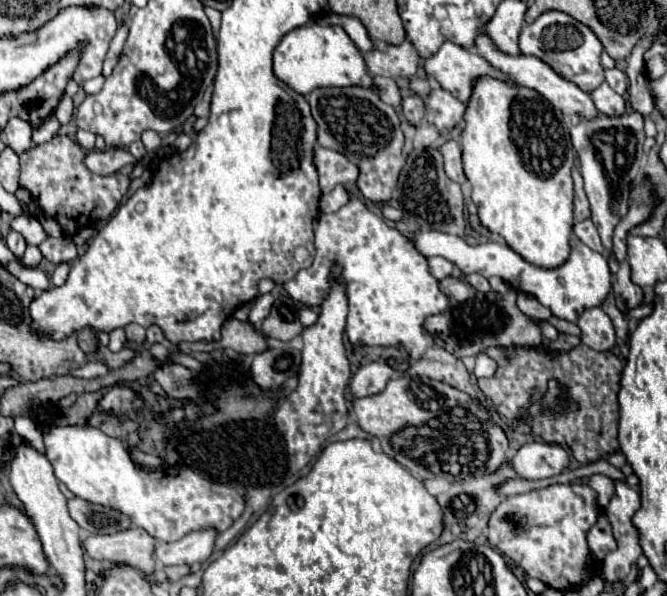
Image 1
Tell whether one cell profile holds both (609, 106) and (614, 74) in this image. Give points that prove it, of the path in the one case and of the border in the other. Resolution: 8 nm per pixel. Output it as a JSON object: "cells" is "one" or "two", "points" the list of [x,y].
{"cells":"two","points":[[605,80],[608,82],[608,85],[610,85],[610,87],[618,95],[626,97]]}

